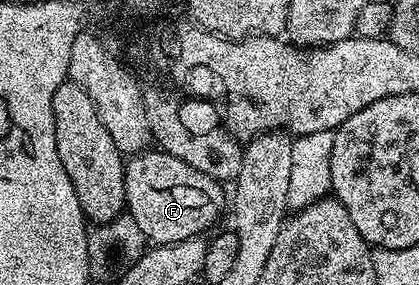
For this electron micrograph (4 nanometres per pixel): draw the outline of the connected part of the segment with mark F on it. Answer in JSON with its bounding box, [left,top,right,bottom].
[125,150,227,245]

